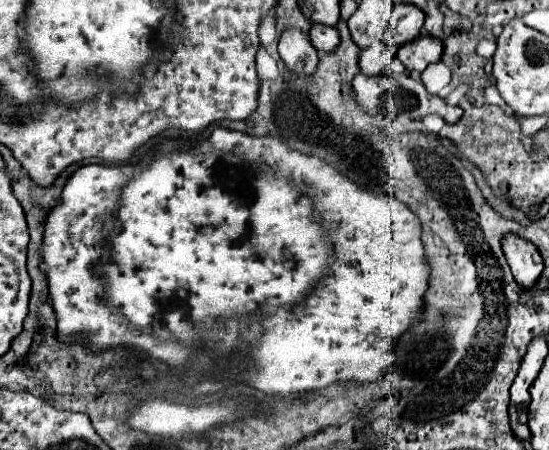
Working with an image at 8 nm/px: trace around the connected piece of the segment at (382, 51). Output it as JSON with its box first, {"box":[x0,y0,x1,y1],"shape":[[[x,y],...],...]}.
{"box":[360,41,394,77],"shape":[[[376,41],[360,53],[360,71],[366,77],[382,75],[388,69],[392,57],[394,57],[394,51],[390,47],[386,47],[382,41]]]}

